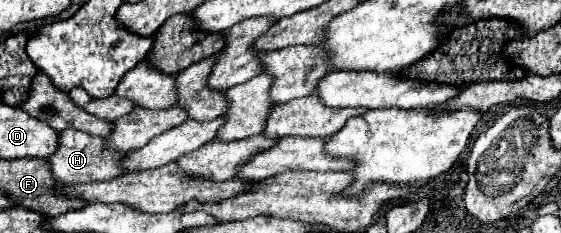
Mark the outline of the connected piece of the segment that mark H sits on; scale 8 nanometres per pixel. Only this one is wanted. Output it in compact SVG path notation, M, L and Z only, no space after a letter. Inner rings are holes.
M63 130L59 132L59 144L57 150L47 158L51 174L57 182L63 184L81 184L81 182L91 182L91 180L111 180L123 170L119 168L119 160L123 158L123 152L107 150L105 142L101 136L91 136L79 130Z

